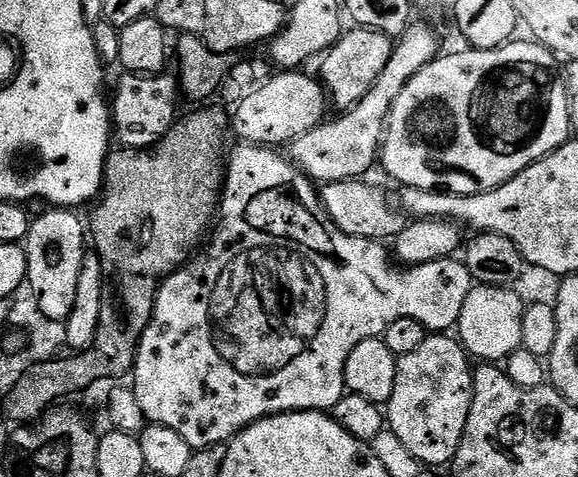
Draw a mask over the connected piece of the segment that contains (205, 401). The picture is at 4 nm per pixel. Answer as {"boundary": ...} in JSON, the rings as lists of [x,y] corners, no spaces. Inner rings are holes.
{"boundary":[[[237,144],[234,150],[232,147],[227,158],[219,221],[208,239],[209,247],[207,242],[196,257],[162,281],[157,291],[153,318],[143,332],[141,343],[137,346],[137,361],[133,363],[131,371],[131,379],[133,378],[131,389],[135,392],[135,400],[139,400],[139,408],[143,408],[146,423],[166,426],[174,432],[179,432],[179,436],[183,436],[183,440],[187,440],[187,444],[192,446],[194,451],[228,443],[236,434],[242,434],[252,422],[257,422],[260,418],[270,418],[272,414],[291,414],[298,410],[332,411],[333,406],[339,404],[339,400],[347,393],[345,388],[347,356],[351,356],[351,352],[355,352],[355,348],[363,344],[363,340],[381,338],[388,326],[395,324],[395,320],[400,318],[419,320],[419,324],[423,324],[429,332],[452,331],[463,312],[463,303],[467,301],[467,296],[475,285],[464,261],[456,257],[440,258],[427,264],[402,268],[395,264],[390,251],[388,254],[382,243],[347,236],[347,232],[339,229],[325,211],[325,203],[321,201],[321,195],[313,179],[308,178],[286,155],[285,159],[283,155],[277,153],[281,152],[267,146],[252,144]]]}

